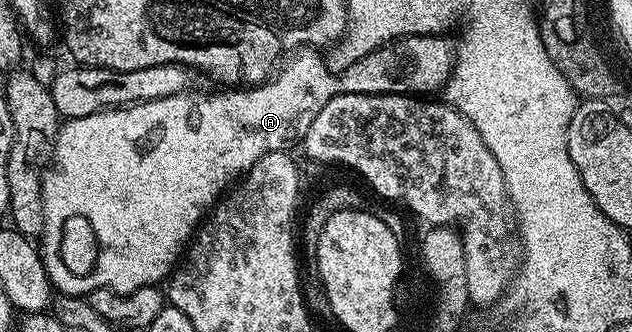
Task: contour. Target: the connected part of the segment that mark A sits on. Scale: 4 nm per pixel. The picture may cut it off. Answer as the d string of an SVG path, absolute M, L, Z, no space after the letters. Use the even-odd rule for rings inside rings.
M430 33L428 35L405 35L402 39L392 39L379 49L366 51L362 59L355 60L347 70L340 72L340 74L330 74L328 76L330 78L329 84L326 87L327 63L323 58L322 52L317 49L301 49L290 58L294 59L285 68L282 66L268 81L249 85L244 89L219 89L223 91L217 91L213 96L204 95L201 91L193 91L194 89L186 89L174 95L152 99L146 103L134 103L128 107L115 107L108 111L96 111L87 117L64 120L61 128L57 131L57 143L53 147L52 163L45 168L41 177L41 200L43 201L43 221L45 224L39 236L39 250L43 265L47 269L47 277L50 283L62 295L87 297L92 291L100 287L106 287L120 295L126 295L135 289L151 287L168 280L171 272L182 258L187 244L192 240L199 224L208 216L214 204L222 198L226 188L234 181L240 180L245 172L255 165L255 161L259 161L259 157L263 157L267 153L275 153L276 151L289 151L292 148L292 143L300 144L304 140L307 129L311 129L311 121L315 121L315 117L319 117L319 109L323 109L323 105L327 105L327 101L331 101L331 97L342 93L429 97L434 93L440 92L444 88L445 82L448 81L449 76L453 73L453 64L455 62L454 40L445 38L449 37L441 33ZM73 219L85 220L82 221L81 227L77 227L77 223Z

